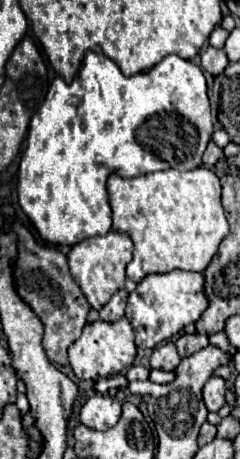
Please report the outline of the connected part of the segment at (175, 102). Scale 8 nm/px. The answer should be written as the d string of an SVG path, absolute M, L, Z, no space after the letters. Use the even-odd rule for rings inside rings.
M102 55L102 67L92 67L92 85L86 81L82 85L76 81L66 85L62 77L56 77L40 111L30 121L16 187L18 203L38 231L38 237L50 245L76 245L84 237L108 233L112 229L112 209L108 205L106 179L112 173L138 177L164 169L188 171L200 167L202 153L214 131L208 101L202 69L178 55L168 55L148 73L134 77L122 77L120 67Z

